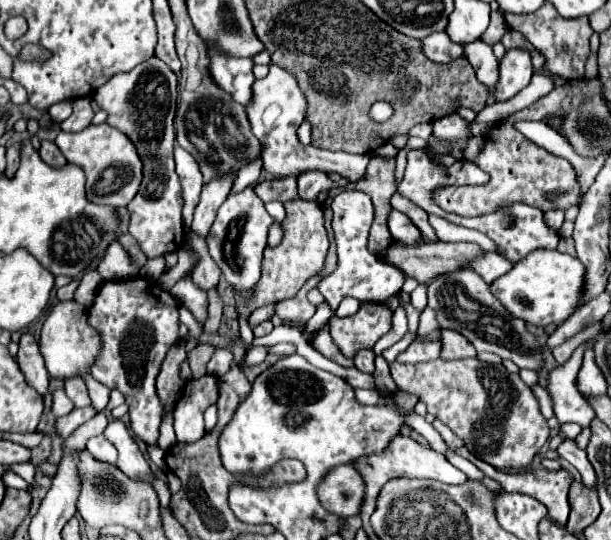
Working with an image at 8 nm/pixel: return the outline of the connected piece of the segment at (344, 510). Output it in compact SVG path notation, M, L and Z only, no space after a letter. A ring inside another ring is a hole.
M335 466L317 484L317 498L327 512L347 518L359 514L363 488L365 484L353 466Z

